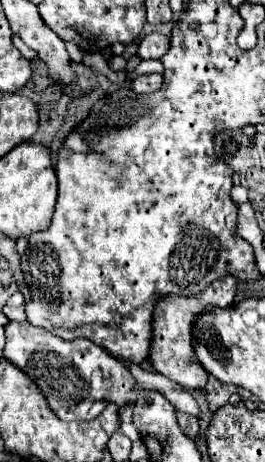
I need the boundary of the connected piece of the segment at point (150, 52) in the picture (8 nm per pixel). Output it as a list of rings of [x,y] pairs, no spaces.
[[[151,32],[151,34],[147,34],[147,36],[141,38],[141,42],[139,42],[139,56],[143,60],[145,58],[159,60],[167,52],[167,46],[169,46],[169,38],[165,34]]]

